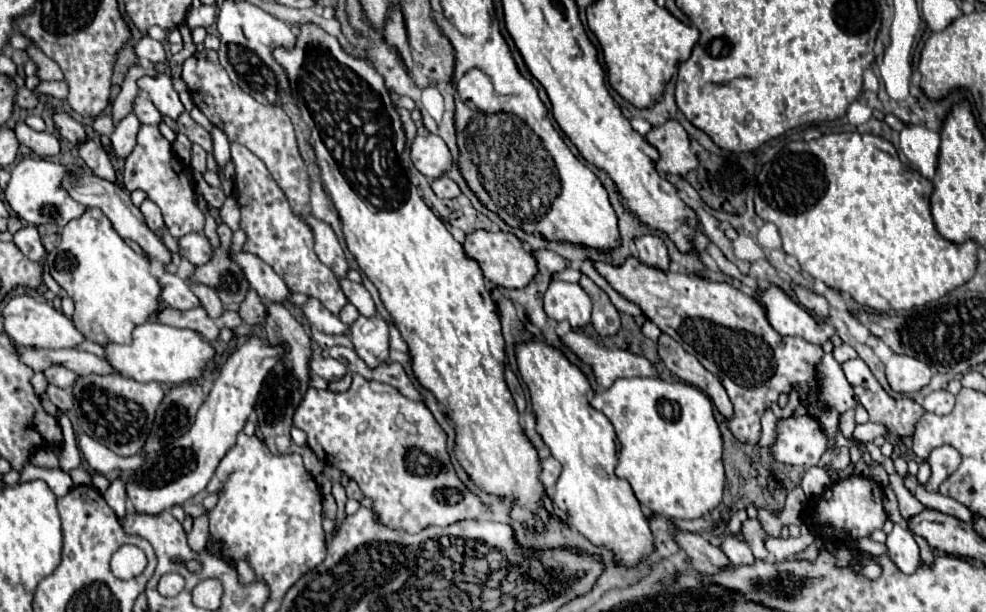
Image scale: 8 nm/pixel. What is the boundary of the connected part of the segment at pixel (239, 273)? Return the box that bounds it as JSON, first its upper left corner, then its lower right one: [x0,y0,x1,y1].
[191,224,249,304]

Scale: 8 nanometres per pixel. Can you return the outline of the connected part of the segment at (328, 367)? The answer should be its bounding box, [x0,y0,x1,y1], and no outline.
[311,356,347,382]

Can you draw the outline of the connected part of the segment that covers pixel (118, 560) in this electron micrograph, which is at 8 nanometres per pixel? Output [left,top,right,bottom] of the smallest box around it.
[111,546,143,578]

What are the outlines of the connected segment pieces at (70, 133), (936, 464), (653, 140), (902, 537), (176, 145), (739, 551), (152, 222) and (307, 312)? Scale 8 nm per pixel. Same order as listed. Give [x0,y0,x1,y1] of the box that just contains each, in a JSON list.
[[53,112,87,146],[927,446,961,490],[645,120,697,176],[885,524,921,574],[172,132,191,164],[720,536,755,565],[139,198,163,232],[301,298,349,336]]

